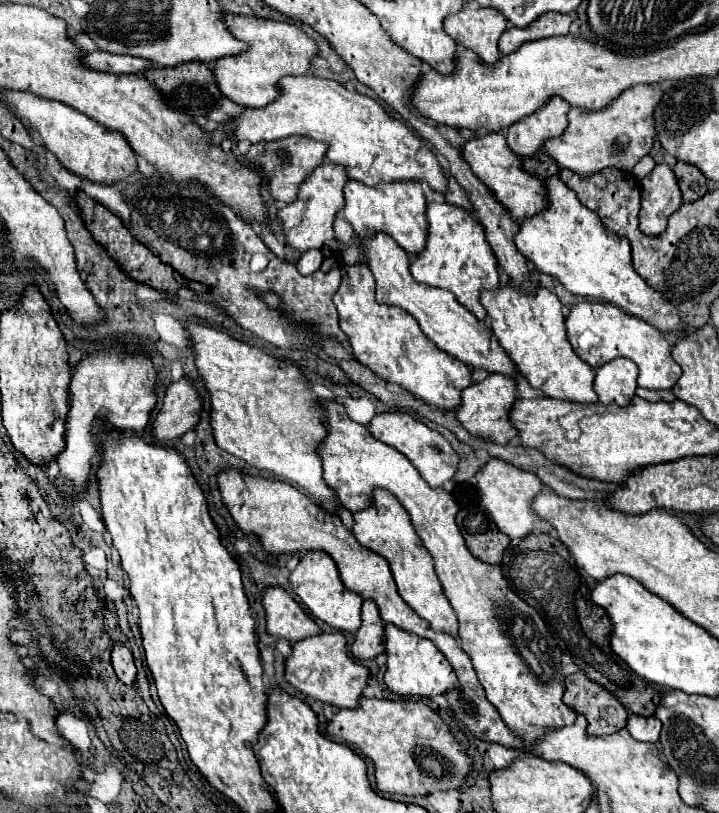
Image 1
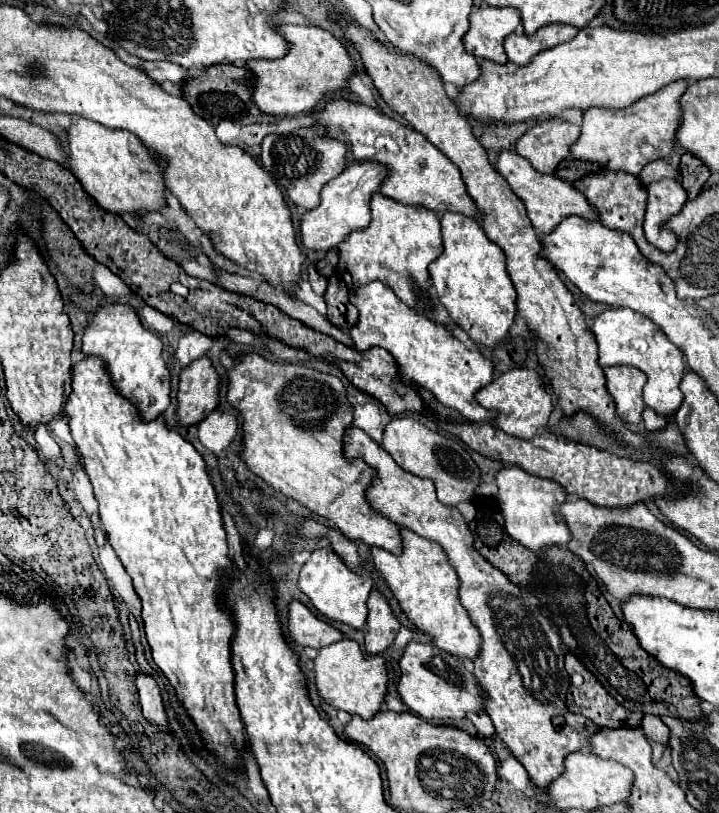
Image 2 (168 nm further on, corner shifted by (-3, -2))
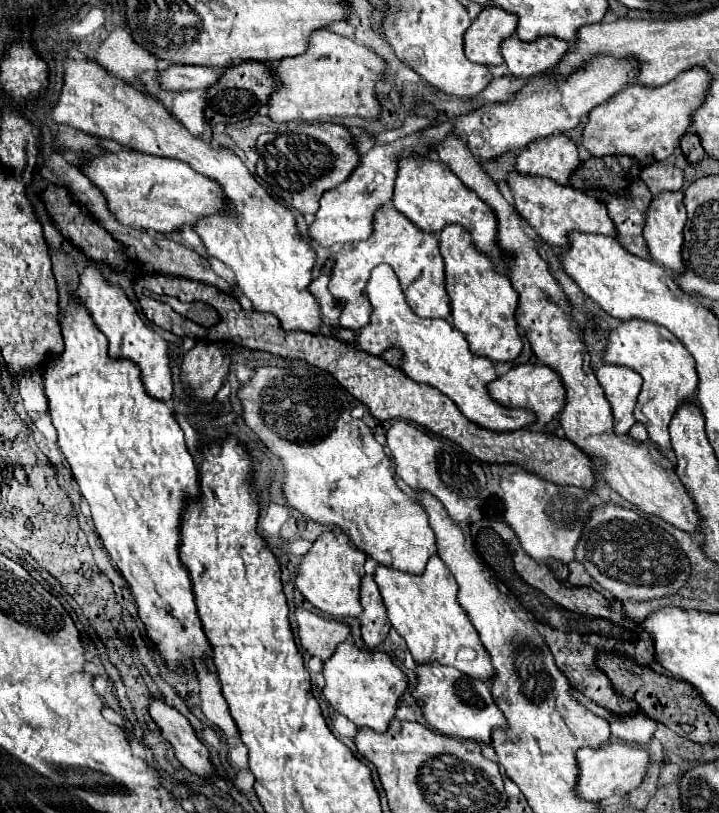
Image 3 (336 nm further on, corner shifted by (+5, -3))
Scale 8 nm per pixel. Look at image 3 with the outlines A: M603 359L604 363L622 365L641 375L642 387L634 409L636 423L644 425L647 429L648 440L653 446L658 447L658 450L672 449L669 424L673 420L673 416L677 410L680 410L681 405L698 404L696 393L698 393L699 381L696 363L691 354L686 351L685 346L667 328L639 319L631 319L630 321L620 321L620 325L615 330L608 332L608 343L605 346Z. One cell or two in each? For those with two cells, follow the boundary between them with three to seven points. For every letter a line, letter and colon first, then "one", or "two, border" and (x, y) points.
A: one

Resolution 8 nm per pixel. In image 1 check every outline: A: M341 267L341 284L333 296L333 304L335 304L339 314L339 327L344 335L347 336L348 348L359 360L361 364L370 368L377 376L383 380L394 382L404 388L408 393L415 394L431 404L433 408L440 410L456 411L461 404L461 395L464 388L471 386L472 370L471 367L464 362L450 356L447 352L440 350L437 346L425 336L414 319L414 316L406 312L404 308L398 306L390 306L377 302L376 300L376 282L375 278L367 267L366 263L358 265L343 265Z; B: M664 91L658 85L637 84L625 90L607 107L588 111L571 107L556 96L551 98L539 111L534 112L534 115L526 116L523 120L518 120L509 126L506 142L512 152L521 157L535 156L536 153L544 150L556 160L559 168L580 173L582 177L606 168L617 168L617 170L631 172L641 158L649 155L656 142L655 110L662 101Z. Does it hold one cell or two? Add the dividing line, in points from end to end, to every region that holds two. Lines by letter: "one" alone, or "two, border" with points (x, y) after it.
A: one
B: two, border (571, 107), (568, 110), (568, 122), (563, 134), (552, 137), (544, 145), (544, 149)

